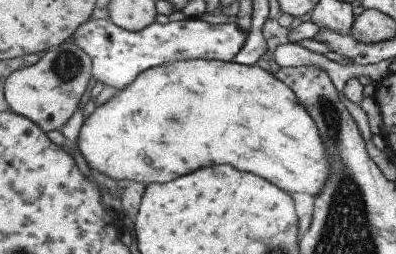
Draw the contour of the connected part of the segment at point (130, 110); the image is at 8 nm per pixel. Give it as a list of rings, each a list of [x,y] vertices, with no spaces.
[[[187,59],[161,65],[160,67],[153,67],[142,72],[139,76],[136,76],[135,80],[132,80],[132,83],[128,84],[127,88],[118,91],[105,104],[96,107],[88,119],[83,120],[76,140],[76,146],[89,168],[96,169],[115,181],[124,179],[135,181],[145,186],[150,185],[152,182],[170,182],[176,176],[194,172],[198,168],[210,166],[210,164],[232,164],[238,170],[252,172],[252,174],[256,174],[256,176],[272,182],[273,186],[276,186],[288,195],[300,193],[308,194],[314,198],[319,196],[320,192],[324,189],[331,172],[331,163],[327,158],[327,153],[325,152],[316,124],[311,120],[306,110],[297,102],[294,92],[288,86],[279,82],[275,76],[266,72],[266,70],[262,70],[262,68],[254,65],[238,65],[233,61]]]

